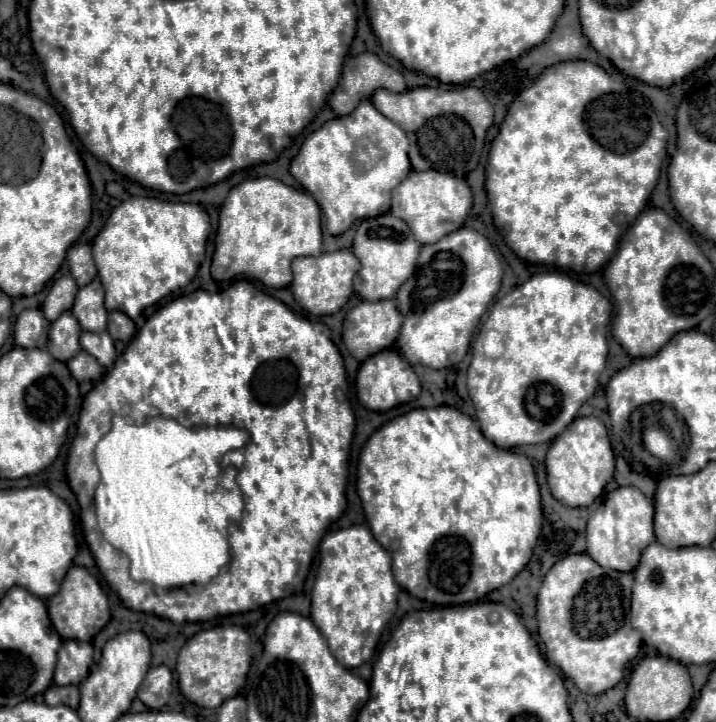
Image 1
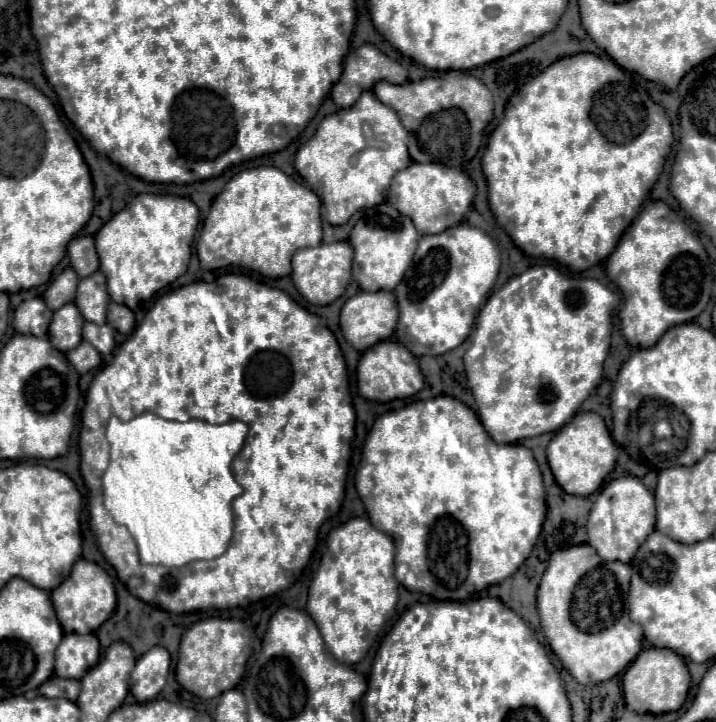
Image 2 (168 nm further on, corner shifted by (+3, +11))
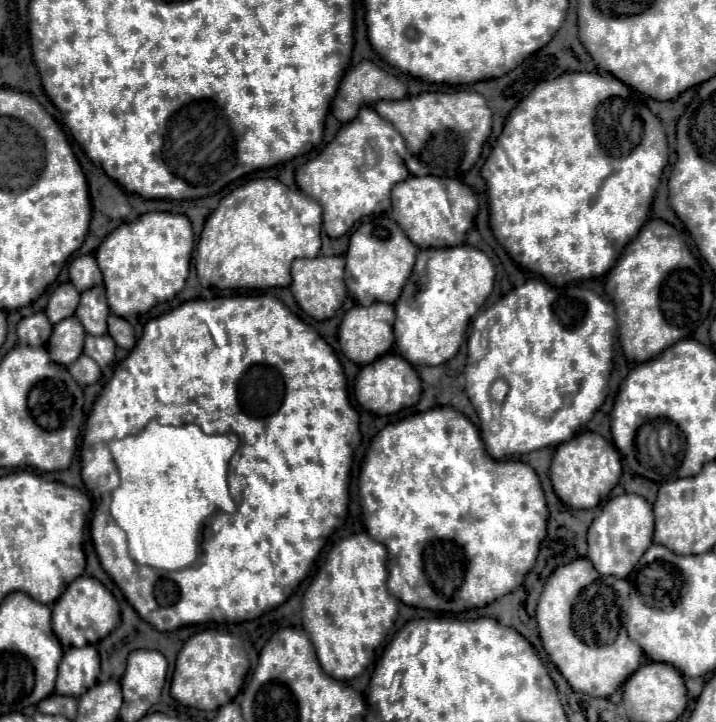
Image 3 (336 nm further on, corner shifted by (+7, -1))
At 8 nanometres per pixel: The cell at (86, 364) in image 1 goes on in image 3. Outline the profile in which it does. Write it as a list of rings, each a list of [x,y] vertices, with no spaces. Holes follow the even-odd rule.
[[[82,354],[74,364],[68,366],[70,374],[74,376],[74,380],[80,384],[80,386],[88,386],[88,384],[94,384],[100,380],[102,372],[100,372],[100,366],[86,354]]]

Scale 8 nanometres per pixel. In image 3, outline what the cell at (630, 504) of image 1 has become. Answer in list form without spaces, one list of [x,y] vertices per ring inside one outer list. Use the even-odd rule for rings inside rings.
[[[622,494],[610,498],[588,528],[588,560],[592,560],[594,568],[604,576],[626,578],[634,570],[646,548],[652,544],[652,532],[652,504],[648,504],[638,494]]]

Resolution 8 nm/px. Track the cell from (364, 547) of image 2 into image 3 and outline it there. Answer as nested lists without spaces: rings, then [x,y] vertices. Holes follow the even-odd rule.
[[[360,532],[360,534],[352,534],[344,538],[330,550],[324,566],[317,571],[312,584],[308,586],[304,600],[302,600],[302,624],[328,676],[336,680],[356,678],[374,658],[376,648],[384,642],[388,630],[394,626],[394,620],[398,614],[398,600],[396,596],[388,592],[386,578],[388,578],[388,570],[386,570],[384,544],[372,540],[366,532]]]

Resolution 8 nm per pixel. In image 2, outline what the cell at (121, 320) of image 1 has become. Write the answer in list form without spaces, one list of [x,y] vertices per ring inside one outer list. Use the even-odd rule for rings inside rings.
[[[110,302],[108,306],[108,324],[122,334],[130,334],[134,328],[134,314],[128,306]]]

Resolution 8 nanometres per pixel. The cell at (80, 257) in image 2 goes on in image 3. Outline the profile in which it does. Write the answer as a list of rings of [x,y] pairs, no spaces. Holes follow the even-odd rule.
[[[92,254],[74,258],[74,262],[70,264],[70,282],[80,292],[84,292],[88,288],[94,288],[96,284],[102,284],[102,272],[100,272]]]

